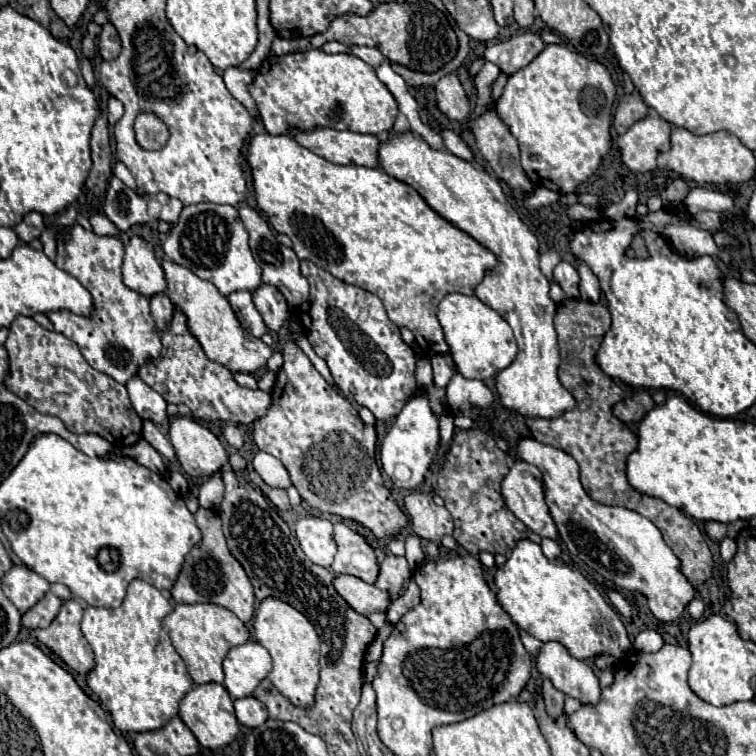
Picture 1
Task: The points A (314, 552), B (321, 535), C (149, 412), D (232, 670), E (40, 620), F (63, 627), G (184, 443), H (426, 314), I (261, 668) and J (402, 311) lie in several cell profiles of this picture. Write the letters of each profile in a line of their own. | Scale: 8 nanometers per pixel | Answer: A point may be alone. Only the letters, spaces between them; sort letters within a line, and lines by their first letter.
A B
C
D I
E
F
G
H J

